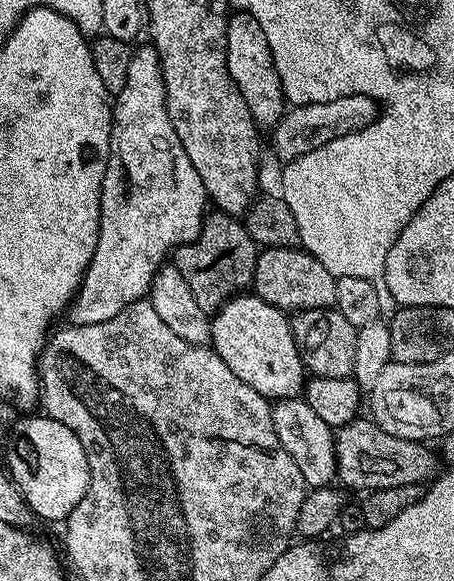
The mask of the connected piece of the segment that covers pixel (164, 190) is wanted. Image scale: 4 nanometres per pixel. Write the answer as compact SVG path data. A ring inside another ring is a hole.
M145 45L131 53L128 80L124 80L124 88L120 88L112 102L110 159L100 196L100 232L96 240L96 252L78 286L78 293L68 307L68 322L71 326L104 324L104 320L112 320L112 316L124 312L128 304L143 301L150 293L150 285L159 266L178 247L196 240L202 219L208 213L208 195L204 184L192 160L188 160L188 152L184 152L176 136L176 128L172 128L172 120L168 120L160 56L154 51L153 45Z

